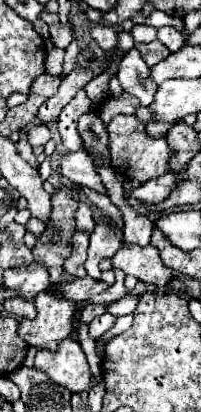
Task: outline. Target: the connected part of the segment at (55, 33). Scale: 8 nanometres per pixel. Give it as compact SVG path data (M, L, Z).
M70 22L50 24L50 40L54 42L54 46L68 48L68 44L72 42L72 36L74 36L74 26Z

